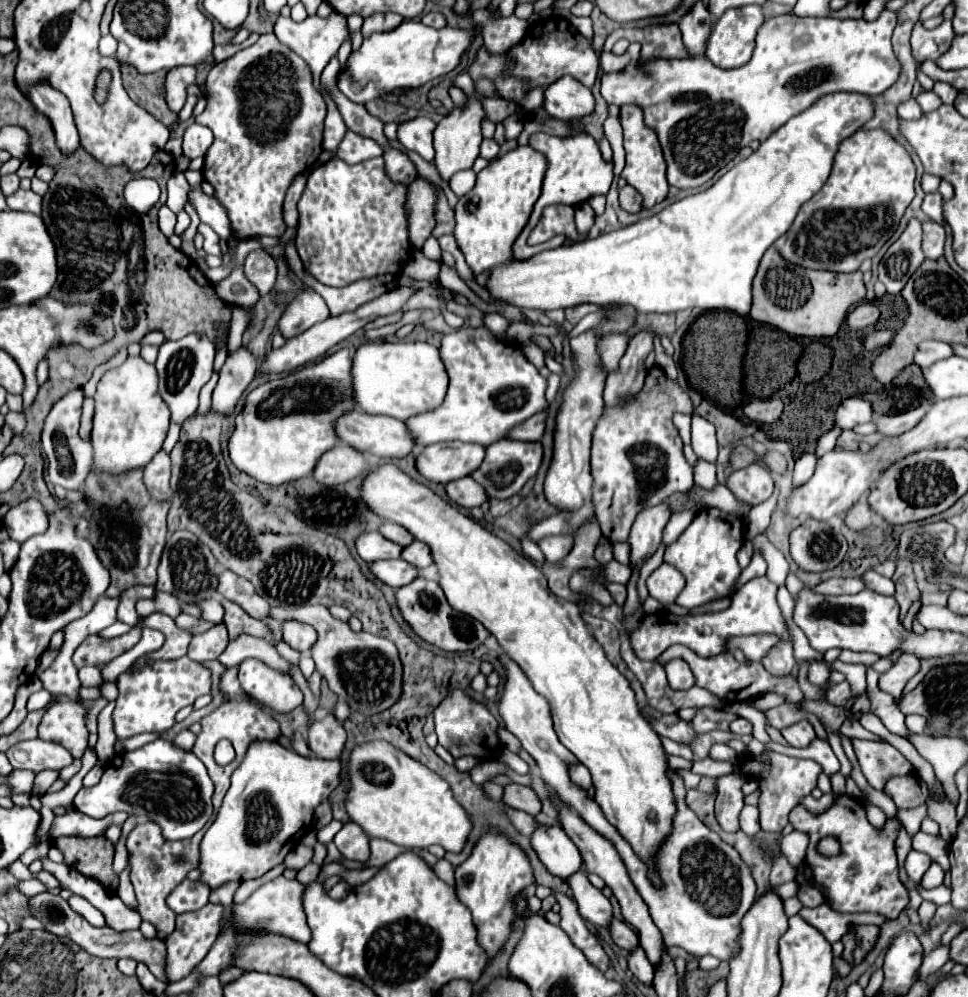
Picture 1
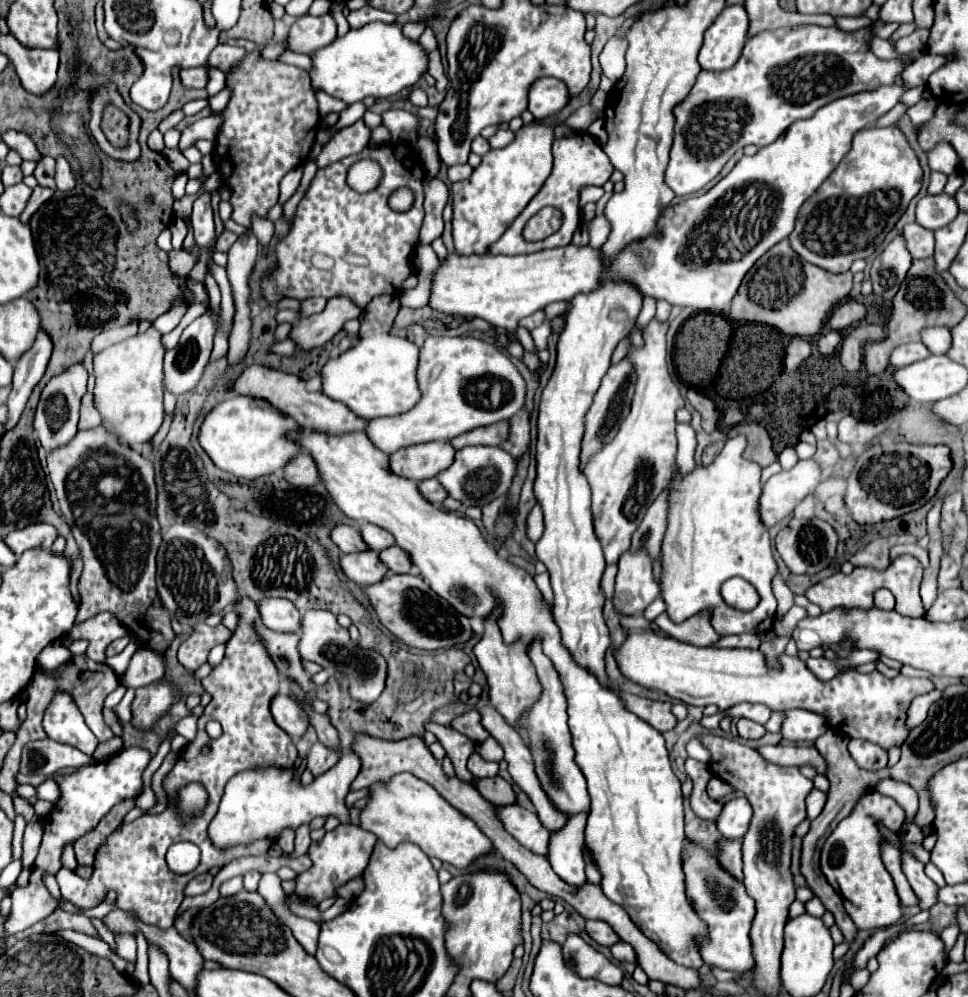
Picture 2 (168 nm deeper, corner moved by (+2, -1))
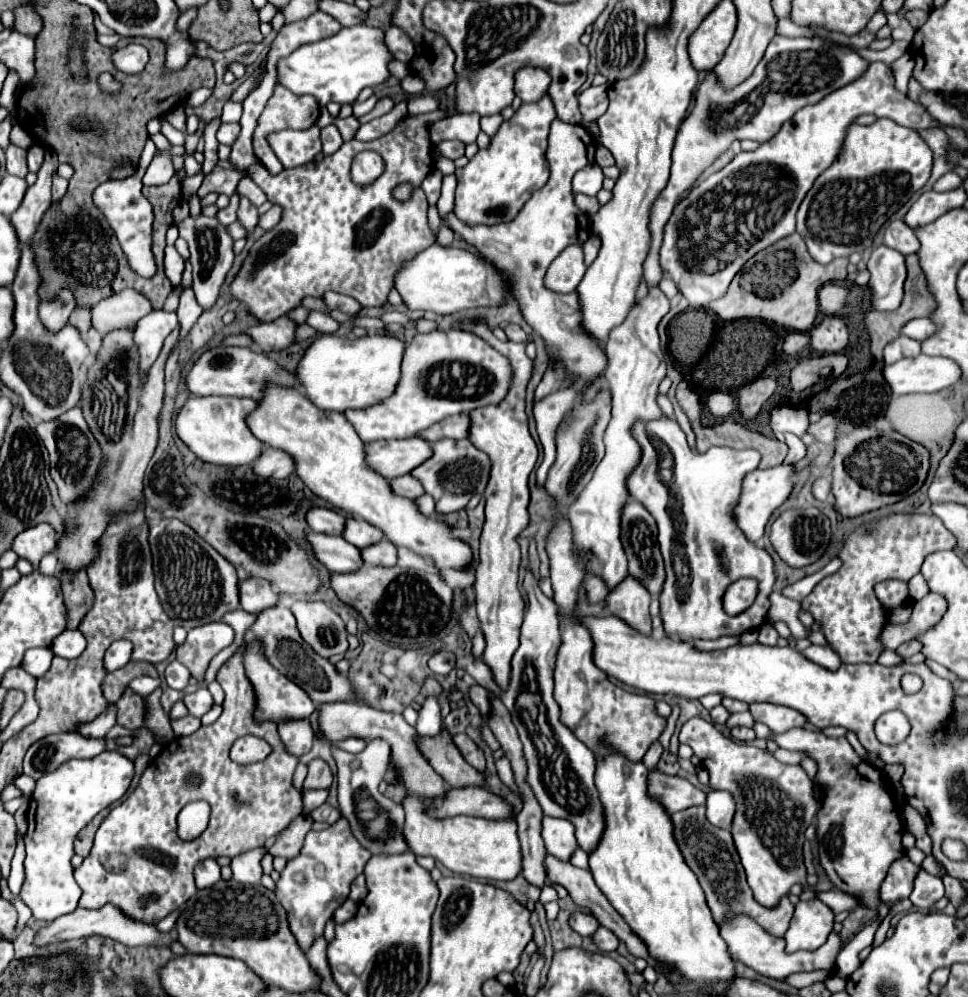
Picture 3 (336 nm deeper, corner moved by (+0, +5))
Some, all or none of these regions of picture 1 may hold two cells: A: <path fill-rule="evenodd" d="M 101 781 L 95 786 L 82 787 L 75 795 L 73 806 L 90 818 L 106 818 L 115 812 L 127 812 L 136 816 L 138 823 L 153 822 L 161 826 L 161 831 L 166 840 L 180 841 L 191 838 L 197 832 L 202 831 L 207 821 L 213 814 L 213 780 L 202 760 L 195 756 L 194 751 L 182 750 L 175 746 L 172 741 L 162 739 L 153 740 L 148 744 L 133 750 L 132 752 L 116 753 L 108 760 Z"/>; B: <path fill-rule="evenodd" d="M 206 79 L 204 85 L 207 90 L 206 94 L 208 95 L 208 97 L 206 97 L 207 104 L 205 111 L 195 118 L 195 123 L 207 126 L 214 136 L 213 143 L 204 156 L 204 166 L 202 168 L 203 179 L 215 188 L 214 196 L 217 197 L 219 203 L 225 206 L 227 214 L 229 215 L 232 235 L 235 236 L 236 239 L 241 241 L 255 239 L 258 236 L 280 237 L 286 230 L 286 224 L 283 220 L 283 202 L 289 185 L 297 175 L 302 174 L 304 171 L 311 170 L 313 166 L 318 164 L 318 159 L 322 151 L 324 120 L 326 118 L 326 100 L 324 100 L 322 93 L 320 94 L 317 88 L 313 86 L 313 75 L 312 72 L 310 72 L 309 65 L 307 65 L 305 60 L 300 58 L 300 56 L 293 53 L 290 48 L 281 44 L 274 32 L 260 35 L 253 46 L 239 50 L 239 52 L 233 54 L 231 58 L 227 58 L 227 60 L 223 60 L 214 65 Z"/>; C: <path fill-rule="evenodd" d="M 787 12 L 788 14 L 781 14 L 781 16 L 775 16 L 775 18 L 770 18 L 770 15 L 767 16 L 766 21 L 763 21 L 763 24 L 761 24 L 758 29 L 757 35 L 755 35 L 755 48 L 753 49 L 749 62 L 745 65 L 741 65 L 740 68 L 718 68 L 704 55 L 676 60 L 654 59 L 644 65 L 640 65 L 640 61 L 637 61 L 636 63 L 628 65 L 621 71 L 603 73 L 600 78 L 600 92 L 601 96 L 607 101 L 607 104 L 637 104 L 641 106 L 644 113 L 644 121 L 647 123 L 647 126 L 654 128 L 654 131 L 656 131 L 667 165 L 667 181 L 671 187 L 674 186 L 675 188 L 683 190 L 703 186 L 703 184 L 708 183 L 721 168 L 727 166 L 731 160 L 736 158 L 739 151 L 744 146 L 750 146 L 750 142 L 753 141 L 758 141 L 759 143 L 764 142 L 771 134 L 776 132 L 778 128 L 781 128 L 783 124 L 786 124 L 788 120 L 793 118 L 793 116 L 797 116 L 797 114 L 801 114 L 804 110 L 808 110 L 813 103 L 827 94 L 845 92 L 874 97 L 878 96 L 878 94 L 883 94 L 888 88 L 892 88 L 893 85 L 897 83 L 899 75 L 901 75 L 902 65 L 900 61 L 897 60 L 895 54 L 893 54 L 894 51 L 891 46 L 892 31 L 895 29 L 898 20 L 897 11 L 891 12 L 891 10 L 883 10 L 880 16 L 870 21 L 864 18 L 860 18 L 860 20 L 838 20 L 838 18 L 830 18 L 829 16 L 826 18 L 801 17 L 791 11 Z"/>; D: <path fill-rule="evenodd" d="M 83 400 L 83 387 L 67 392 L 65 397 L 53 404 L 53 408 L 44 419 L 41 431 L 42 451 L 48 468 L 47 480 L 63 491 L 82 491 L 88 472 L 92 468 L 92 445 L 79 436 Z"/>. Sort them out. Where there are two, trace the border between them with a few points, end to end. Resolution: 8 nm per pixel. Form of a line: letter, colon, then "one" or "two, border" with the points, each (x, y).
A: one
B: one
C: one
D: one

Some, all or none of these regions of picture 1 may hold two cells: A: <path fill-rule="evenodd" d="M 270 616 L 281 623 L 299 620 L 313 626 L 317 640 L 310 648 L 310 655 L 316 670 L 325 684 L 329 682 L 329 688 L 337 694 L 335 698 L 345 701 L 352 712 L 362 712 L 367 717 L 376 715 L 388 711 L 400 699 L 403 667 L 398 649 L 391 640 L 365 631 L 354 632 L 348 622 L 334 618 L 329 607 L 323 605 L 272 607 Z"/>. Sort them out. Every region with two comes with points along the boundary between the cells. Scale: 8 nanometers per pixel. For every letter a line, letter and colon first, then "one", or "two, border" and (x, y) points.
A: one

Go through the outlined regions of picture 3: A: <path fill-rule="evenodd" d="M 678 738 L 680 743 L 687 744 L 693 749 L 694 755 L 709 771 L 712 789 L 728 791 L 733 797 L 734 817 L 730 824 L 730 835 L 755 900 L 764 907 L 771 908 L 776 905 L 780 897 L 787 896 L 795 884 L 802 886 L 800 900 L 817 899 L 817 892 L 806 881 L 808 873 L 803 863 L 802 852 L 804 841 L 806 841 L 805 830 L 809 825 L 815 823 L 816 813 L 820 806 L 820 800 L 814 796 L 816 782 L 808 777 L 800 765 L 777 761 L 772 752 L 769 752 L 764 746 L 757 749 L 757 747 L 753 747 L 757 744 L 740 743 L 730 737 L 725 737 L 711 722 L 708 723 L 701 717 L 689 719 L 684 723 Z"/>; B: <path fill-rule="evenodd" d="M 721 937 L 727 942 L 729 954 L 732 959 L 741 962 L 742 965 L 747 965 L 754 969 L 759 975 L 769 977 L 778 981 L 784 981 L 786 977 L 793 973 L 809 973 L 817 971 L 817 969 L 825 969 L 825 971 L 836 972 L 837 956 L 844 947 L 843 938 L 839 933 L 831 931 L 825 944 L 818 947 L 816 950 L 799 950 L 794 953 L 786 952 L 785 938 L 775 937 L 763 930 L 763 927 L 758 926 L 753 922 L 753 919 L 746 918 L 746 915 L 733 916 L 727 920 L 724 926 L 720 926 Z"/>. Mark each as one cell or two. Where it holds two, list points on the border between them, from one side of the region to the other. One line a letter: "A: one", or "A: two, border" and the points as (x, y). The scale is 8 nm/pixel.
A: one
B: one

